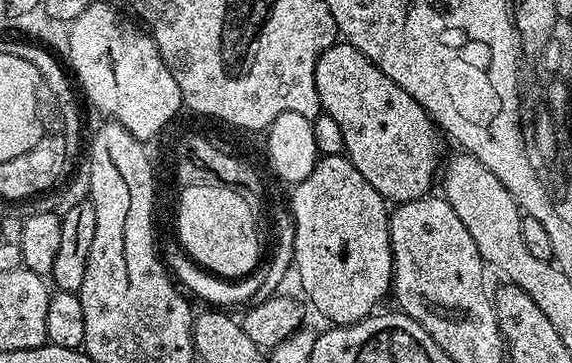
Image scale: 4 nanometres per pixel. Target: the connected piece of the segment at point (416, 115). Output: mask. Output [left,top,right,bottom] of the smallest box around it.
[315,40,445,204]

